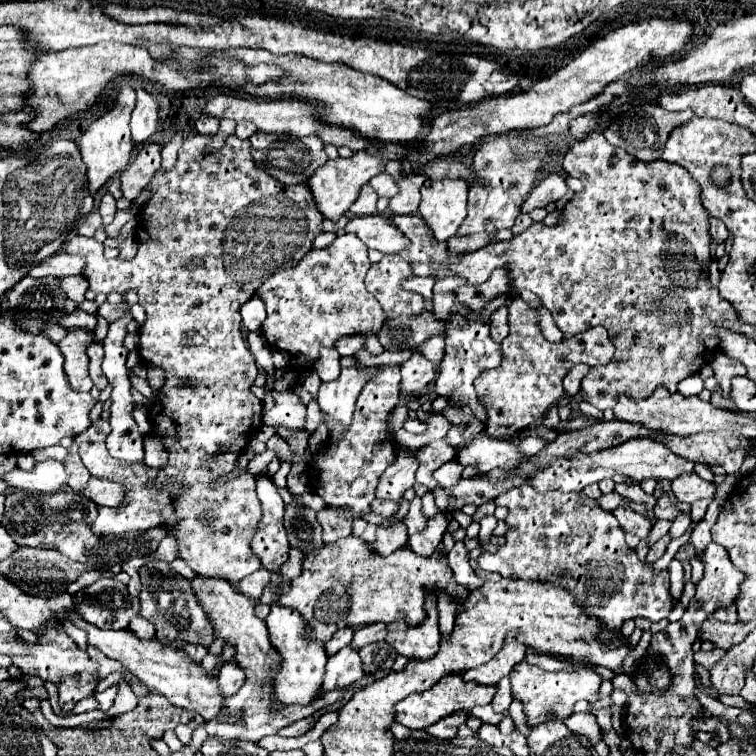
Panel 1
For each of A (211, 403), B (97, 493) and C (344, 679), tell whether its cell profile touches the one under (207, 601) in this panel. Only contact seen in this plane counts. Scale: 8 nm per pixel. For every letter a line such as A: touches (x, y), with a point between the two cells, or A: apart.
A: touches (218, 577)
B: apart
C: touches (333, 689)

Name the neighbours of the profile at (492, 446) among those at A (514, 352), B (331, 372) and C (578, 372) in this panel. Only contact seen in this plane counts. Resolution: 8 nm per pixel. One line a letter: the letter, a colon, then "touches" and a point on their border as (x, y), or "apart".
A: touches (493, 436)
B: apart
C: apart

